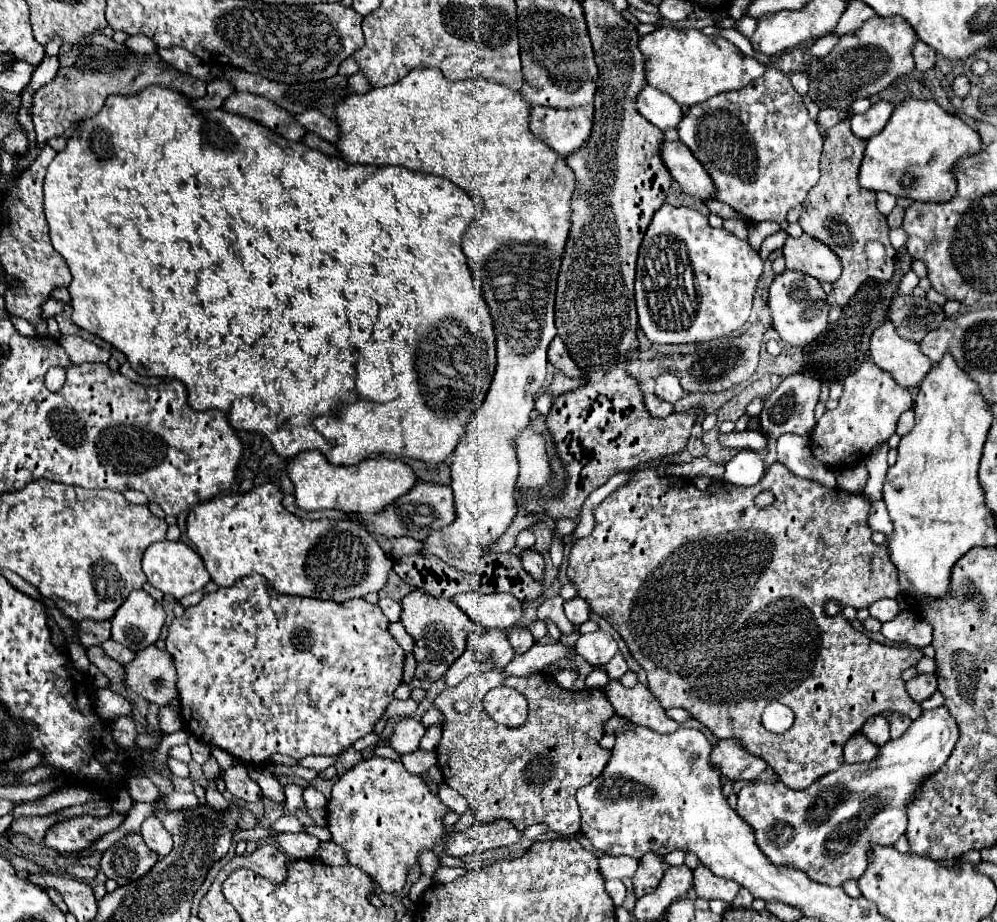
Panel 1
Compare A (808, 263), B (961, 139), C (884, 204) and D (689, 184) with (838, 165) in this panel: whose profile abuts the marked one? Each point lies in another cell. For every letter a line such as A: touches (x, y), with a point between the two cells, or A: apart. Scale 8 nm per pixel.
A: touches (831, 250)
B: touches (859, 169)
C: touches (877, 207)
D: apart

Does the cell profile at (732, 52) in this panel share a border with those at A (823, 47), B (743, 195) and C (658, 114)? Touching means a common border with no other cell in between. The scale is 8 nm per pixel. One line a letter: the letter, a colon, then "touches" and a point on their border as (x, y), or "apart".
A: apart
B: touches (730, 90)
C: touches (665, 92)

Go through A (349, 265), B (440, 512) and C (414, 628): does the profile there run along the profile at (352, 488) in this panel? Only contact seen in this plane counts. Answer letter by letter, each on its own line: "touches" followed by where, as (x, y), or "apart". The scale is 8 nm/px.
A: touches (347, 464)
B: touches (385, 505)
C: apart

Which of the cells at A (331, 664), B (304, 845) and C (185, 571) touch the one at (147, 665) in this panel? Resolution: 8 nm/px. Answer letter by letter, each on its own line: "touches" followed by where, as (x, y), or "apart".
A: touches (174, 670)
B: apart
C: apart

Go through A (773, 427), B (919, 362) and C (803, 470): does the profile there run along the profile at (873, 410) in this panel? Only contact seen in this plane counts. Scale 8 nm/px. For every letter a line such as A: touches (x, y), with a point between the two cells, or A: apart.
A: touches (813, 429)
B: touches (888, 373)
C: touches (816, 458)

